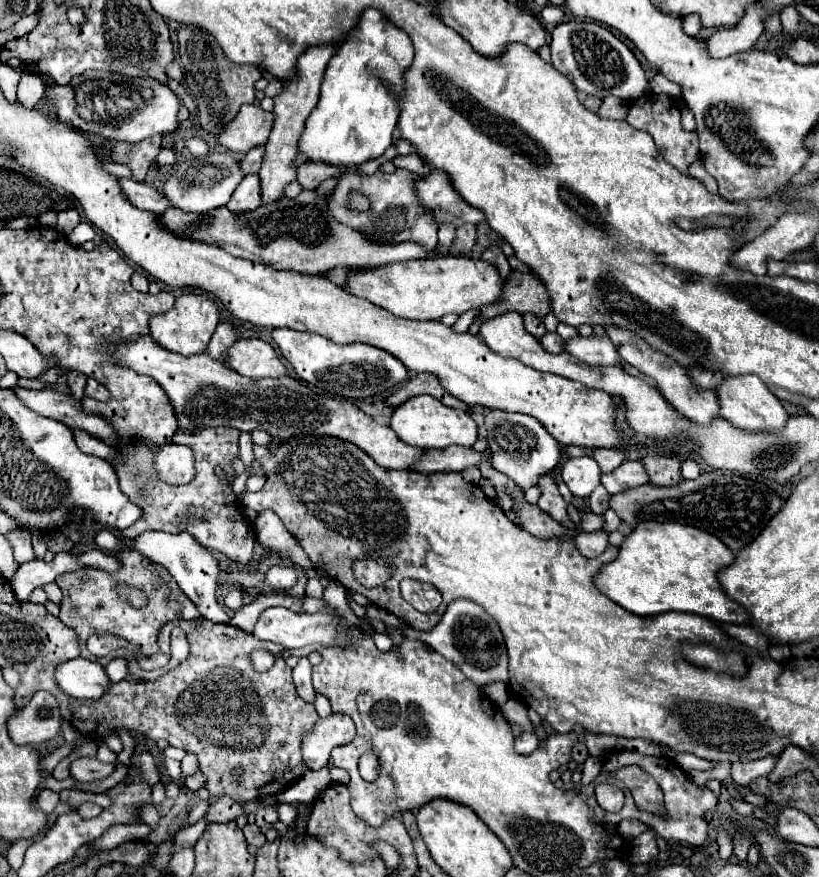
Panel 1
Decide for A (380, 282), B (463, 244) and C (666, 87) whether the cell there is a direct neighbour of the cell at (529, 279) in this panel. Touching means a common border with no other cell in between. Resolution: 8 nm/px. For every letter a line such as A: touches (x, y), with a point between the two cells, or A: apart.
A: touches (496, 299)
B: apart
C: apart

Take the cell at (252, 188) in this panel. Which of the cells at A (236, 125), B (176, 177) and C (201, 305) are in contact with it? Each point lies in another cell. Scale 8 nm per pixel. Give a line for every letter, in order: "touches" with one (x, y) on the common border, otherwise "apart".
A: apart
B: touches (234, 190)
C: apart

